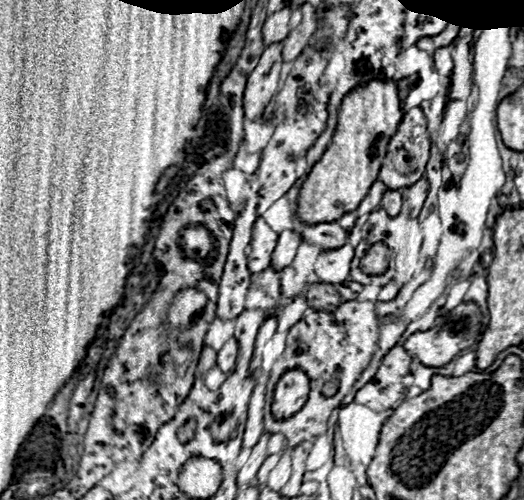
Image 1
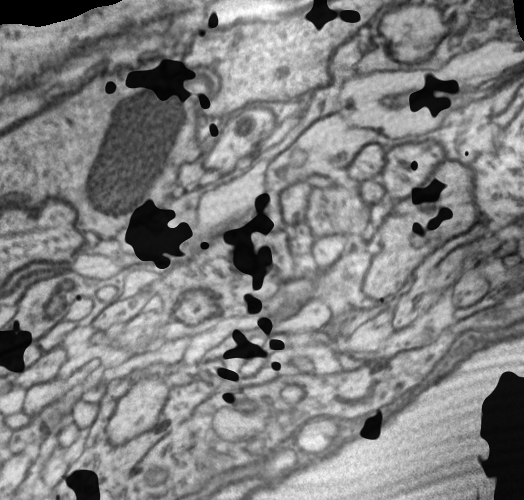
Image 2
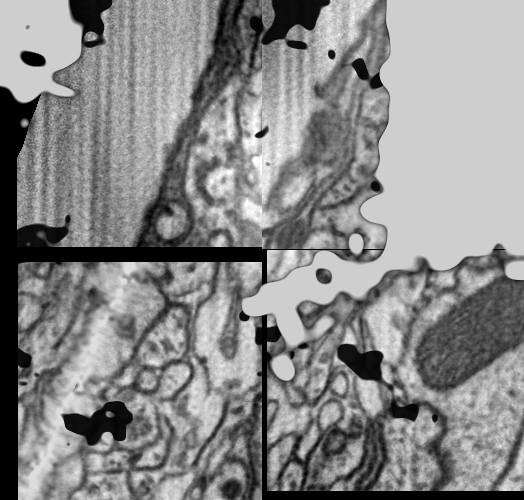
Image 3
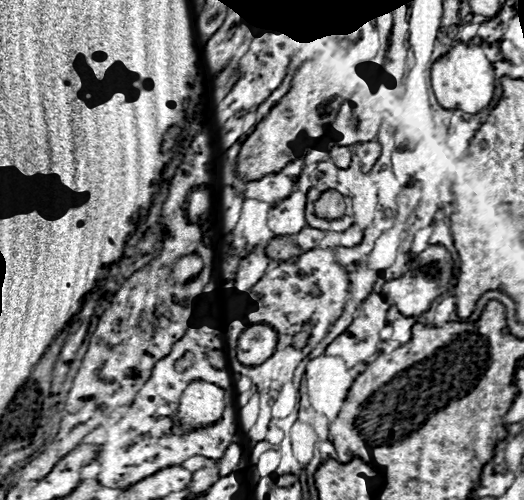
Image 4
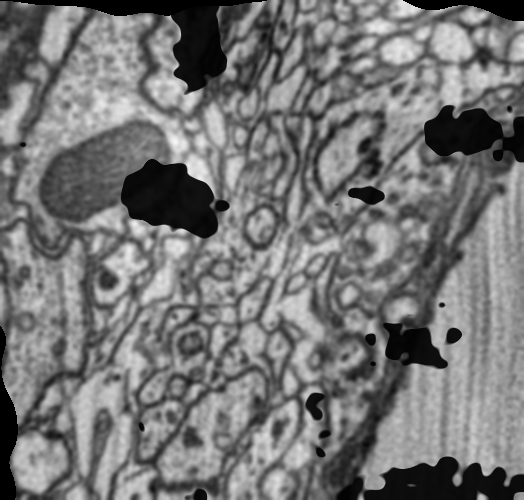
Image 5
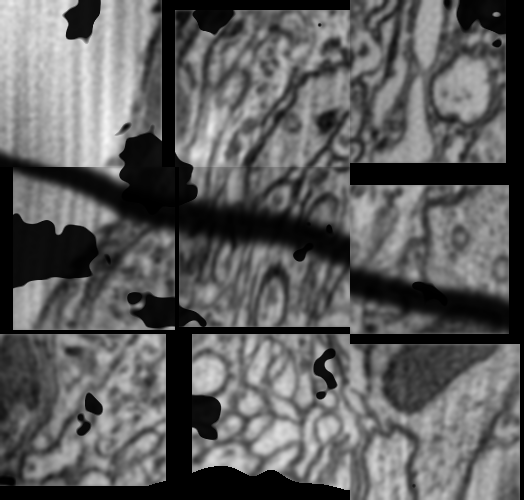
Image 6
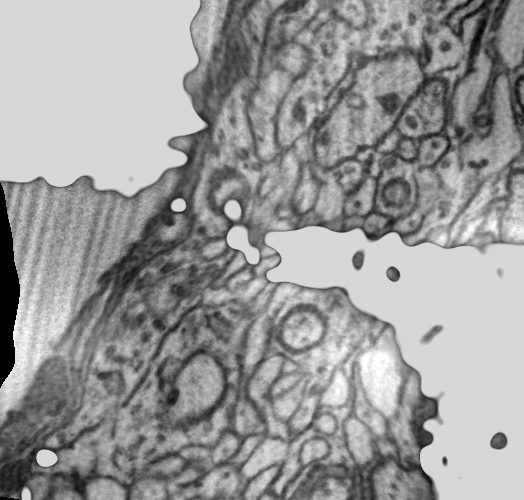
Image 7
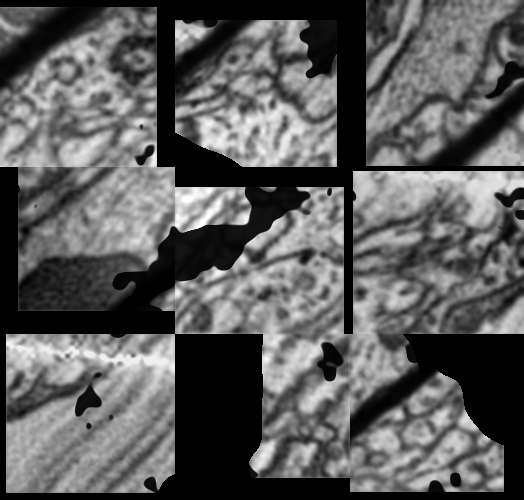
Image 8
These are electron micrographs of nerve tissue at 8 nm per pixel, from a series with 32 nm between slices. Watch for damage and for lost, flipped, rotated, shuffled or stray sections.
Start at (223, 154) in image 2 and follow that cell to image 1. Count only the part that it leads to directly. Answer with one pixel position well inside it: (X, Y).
(437, 348)

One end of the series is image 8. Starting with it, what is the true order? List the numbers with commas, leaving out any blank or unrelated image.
8, 2, 3, 5, 7, 6, 4, 1

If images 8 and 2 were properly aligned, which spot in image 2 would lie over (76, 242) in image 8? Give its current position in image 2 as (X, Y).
(92, 124)

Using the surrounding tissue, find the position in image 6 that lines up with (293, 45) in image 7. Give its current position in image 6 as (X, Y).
(233, 73)

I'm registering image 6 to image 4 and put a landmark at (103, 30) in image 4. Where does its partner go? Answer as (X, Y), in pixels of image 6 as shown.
(51, 68)

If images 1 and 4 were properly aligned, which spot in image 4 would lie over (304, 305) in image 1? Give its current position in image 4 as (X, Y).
(262, 264)

